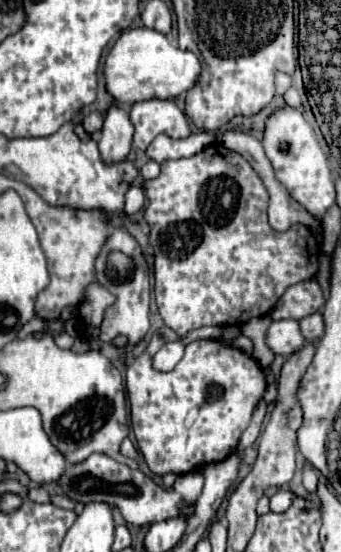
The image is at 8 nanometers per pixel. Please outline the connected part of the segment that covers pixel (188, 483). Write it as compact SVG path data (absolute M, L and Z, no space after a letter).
M95 453L89 459L85 459L83 463L69 465L67 473L63 473L63 477L59 479L59 485L61 485L63 493L67 497L71 497L73 501L81 501L81 503L101 501L107 505L115 505L127 523L141 527L141 525L151 525L157 521L177 517L179 509L183 505L197 501L197 497L203 489L204 478L197 471L189 471L189 473L183 473L177 477L173 489L165 489L165 487L157 485L143 471L129 469L127 465L121 465L107 455Z

